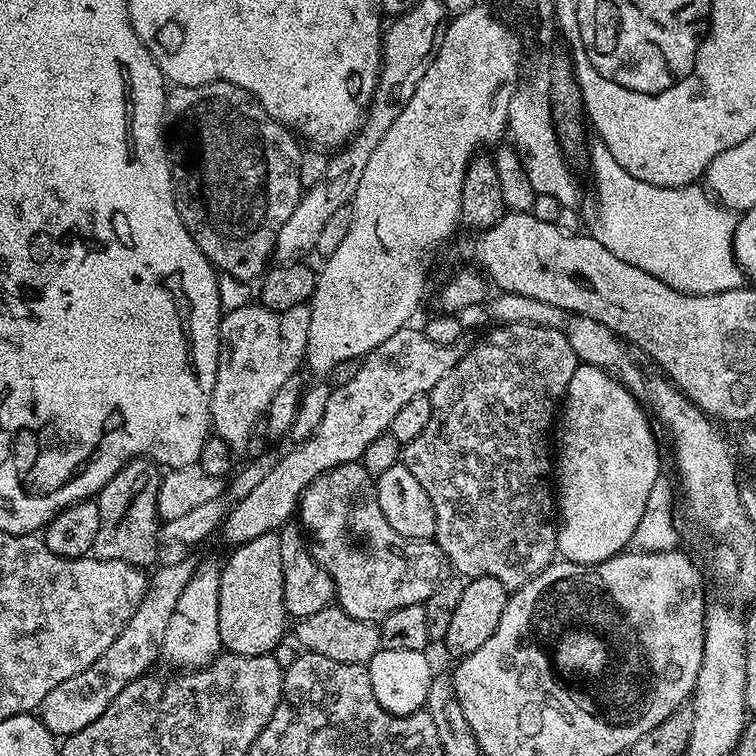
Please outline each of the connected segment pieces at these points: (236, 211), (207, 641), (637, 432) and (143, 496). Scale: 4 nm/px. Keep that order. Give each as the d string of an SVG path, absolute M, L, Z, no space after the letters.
M215 80L213 84L203 84L197 88L173 87L166 96L166 143L168 146L168 160L172 163L172 193L176 196L176 209L186 226L190 230L190 238L206 254L206 258L212 263L213 268L233 276L236 280L259 281L263 277L276 250L276 239L278 230L282 230L282 222L294 214L294 206L298 206L302 189L298 178L298 162L302 151L297 137L293 135L284 125L279 124L268 111L257 102L255 96L250 95L244 88L234 86L225 80Z
M200 560L193 572L186 590L170 614L170 623L166 625L166 638L162 642L162 656L169 660L176 670L204 668L211 660L216 659L222 651L218 634L218 594L220 593L221 561Z
M577 363L574 370L574 378L570 378L568 394L562 401L562 419L558 424L561 448L558 448L558 463L554 468L554 488L558 493L556 551L563 559L575 564L597 564L625 551L631 545L634 530L637 529L638 522L642 519L643 510L646 508L646 498L650 498L650 490L654 490L658 486L659 480L656 479L660 476L660 448L656 445L656 436L652 433L652 424L648 421L648 416L644 413L643 406L632 396L635 396L633 389L620 383L615 376L610 376L606 370L602 370L593 364Z
M137 458L130 461L98 493L100 525L92 543L91 555L97 560L121 560L145 566L156 556L161 519L158 514L158 490L162 472L153 461Z

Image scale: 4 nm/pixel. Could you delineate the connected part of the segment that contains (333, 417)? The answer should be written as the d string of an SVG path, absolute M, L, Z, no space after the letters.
M405 326L398 329L382 346L360 360L360 369L346 386L332 388L326 402L326 414L318 422L318 430L309 440L297 443L293 452L281 455L274 470L246 498L235 501L222 520L222 533L228 546L254 542L262 534L270 534L284 527L293 519L300 497L323 472L343 464L357 463L366 446L382 433L389 431L394 414L410 402L410 398L431 393L442 378L460 360L462 352L456 346L438 346L430 342L419 327Z

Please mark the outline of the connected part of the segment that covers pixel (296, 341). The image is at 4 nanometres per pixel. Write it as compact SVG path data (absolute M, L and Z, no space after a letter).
M253 302L221 319L220 361L212 391L212 427L233 453L246 452L247 440L265 419L274 394L278 394L286 378L301 371L305 363L306 338L310 334L310 312L308 304L275 312Z

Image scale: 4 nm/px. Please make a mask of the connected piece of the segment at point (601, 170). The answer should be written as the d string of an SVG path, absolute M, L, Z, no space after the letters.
M596 142L592 148L592 180L596 183L596 221L591 231L596 239L622 262L654 274L679 292L692 295L718 294L720 291L734 290L745 283L743 268L736 262L734 237L737 213L717 202L699 183L685 184L682 188L663 188L650 182L642 182L618 163L618 158L610 154L605 144Z

